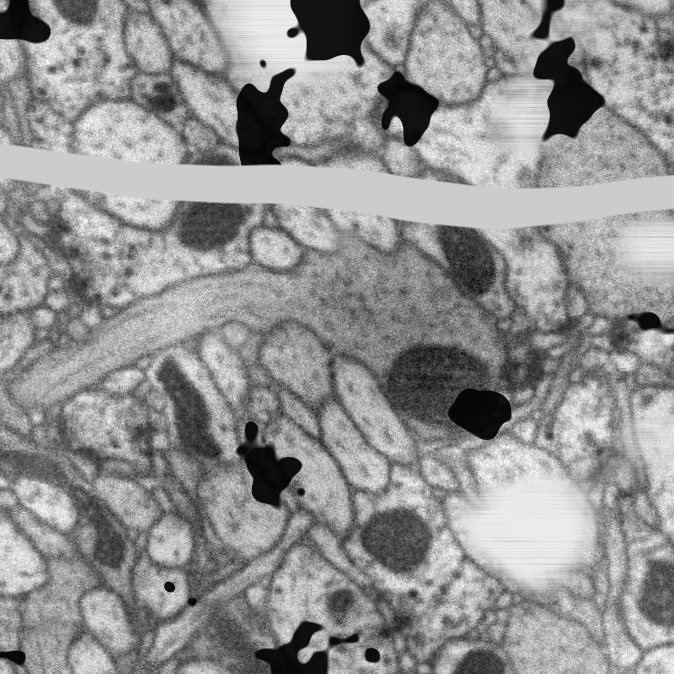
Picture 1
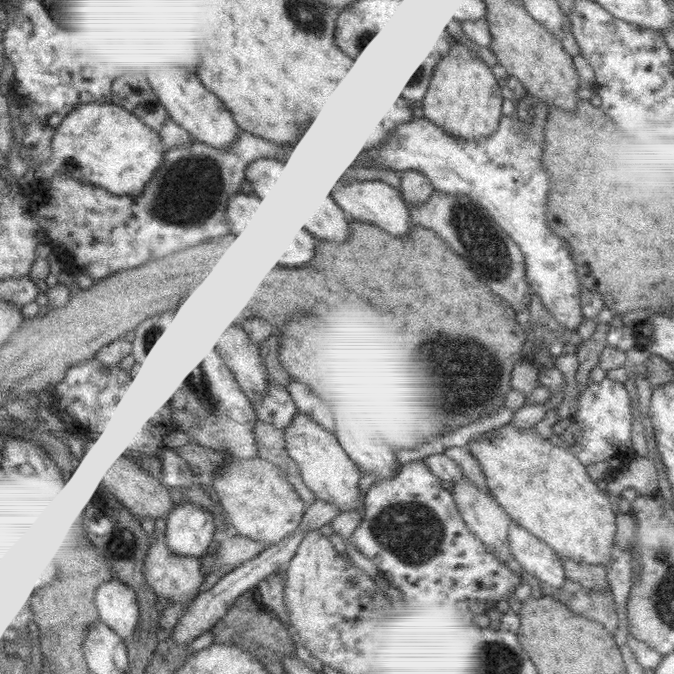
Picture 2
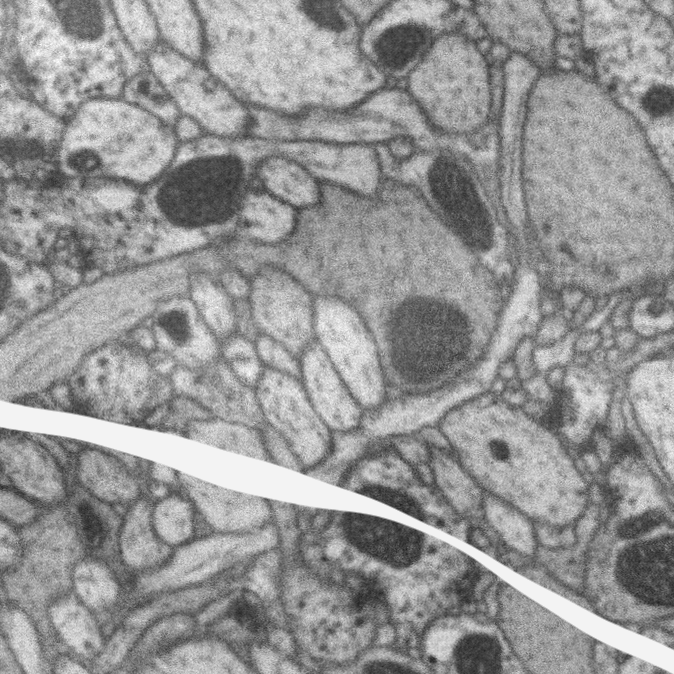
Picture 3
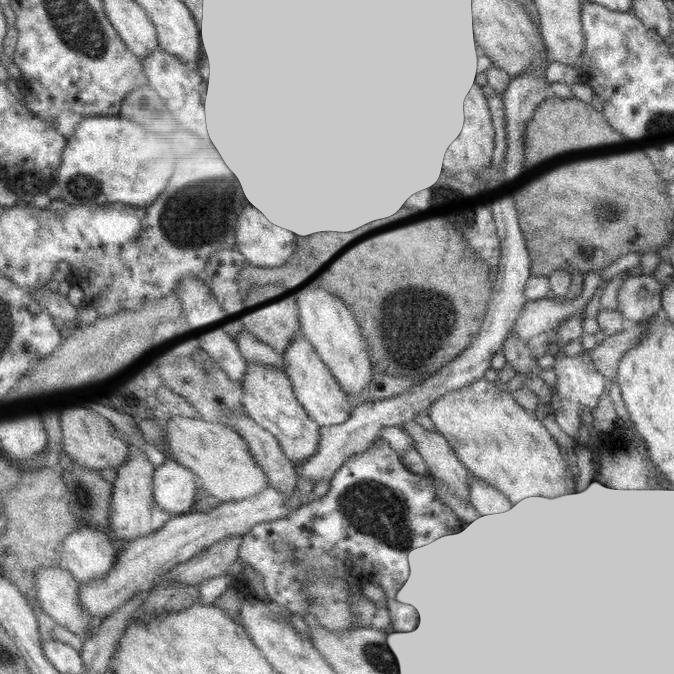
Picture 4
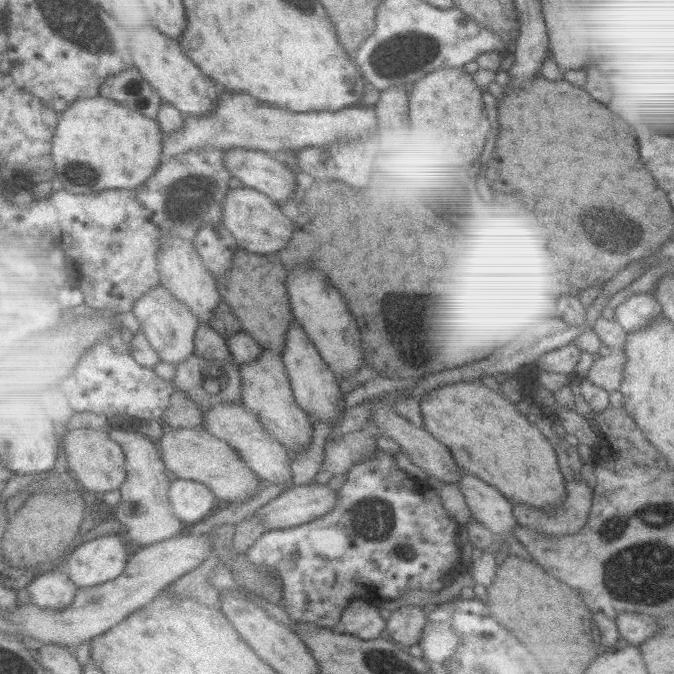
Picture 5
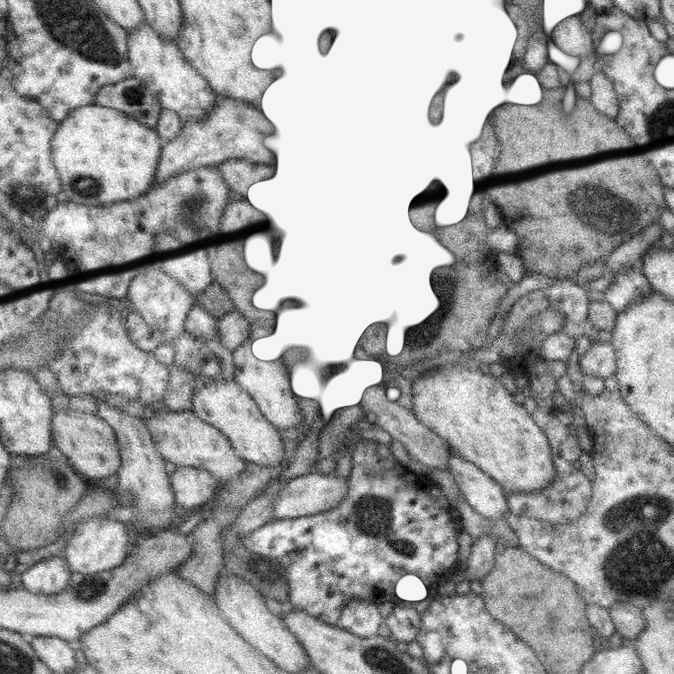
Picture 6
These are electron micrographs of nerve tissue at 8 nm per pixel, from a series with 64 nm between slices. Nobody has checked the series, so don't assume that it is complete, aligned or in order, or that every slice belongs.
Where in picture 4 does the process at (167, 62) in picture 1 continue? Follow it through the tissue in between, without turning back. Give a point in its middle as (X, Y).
(135, 24)

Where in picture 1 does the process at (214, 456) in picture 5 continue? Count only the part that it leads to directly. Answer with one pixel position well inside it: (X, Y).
(247, 514)

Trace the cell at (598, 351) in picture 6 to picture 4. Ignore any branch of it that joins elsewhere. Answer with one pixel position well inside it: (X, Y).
(605, 356)

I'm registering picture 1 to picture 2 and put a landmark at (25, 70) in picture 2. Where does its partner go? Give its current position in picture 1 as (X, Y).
(37, 65)

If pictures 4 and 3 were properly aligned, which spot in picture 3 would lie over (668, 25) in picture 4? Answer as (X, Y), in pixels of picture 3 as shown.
(671, 1)

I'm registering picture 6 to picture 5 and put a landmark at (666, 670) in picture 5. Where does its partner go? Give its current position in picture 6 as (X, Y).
(665, 667)

